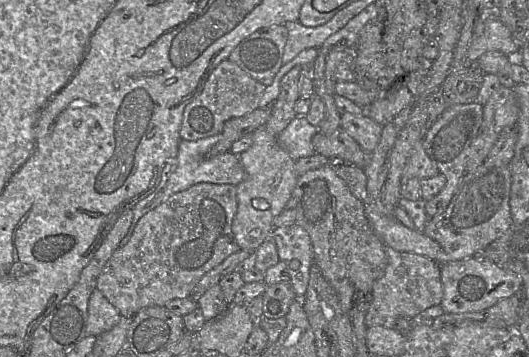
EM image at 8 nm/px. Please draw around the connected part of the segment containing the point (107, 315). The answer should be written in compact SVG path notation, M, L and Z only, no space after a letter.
M96 288L89 299L87 336L99 336L111 330L121 320L119 311Z

